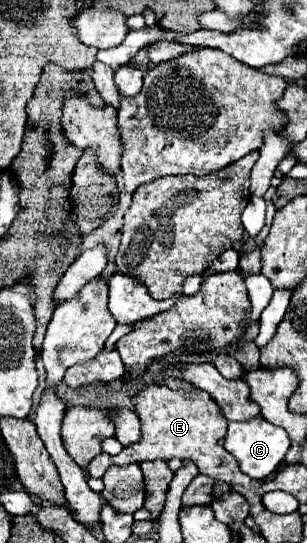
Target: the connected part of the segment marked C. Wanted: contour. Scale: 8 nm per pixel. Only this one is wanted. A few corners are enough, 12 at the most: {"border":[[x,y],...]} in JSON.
{"border":[[262,417],[230,421],[224,447],[250,479],[276,473],[290,447]]}

